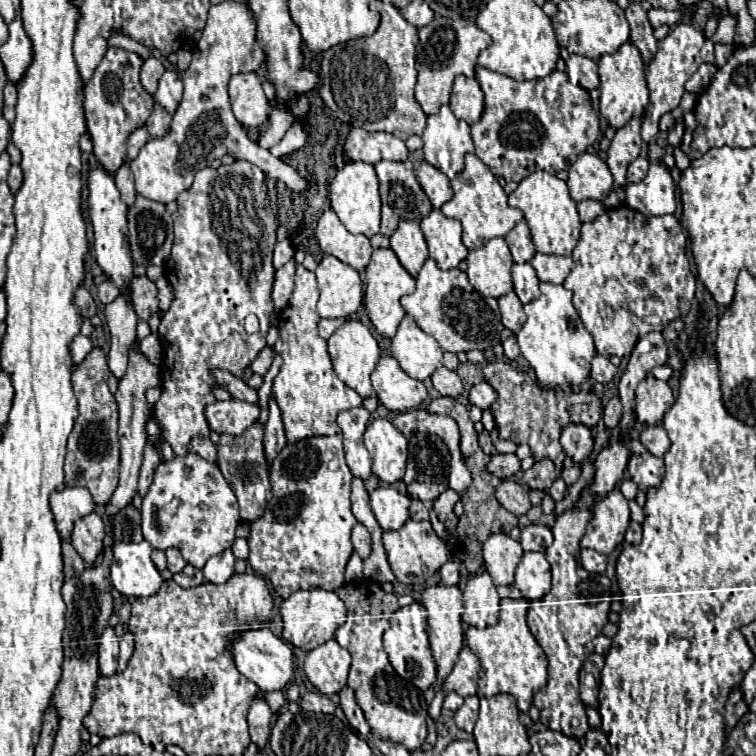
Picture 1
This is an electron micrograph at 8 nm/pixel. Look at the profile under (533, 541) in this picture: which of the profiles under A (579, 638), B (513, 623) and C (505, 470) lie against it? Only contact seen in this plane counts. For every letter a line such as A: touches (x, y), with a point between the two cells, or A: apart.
A: touches (552, 540)
B: apart
C: apart

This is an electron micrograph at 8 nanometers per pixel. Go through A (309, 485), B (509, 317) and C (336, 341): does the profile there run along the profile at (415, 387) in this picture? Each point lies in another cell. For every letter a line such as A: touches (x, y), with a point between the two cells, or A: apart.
A: apart
B: apart
C: touches (370, 376)

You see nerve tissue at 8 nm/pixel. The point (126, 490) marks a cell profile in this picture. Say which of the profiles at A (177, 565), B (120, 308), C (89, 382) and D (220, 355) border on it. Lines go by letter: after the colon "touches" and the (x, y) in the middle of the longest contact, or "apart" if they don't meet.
A: apart
B: touches (127, 361)
C: touches (119, 451)
D: touches (161, 375)

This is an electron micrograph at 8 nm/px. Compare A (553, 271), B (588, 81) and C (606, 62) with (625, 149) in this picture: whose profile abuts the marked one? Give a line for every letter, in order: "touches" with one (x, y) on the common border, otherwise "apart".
A: apart
B: apart
C: touches (628, 122)

